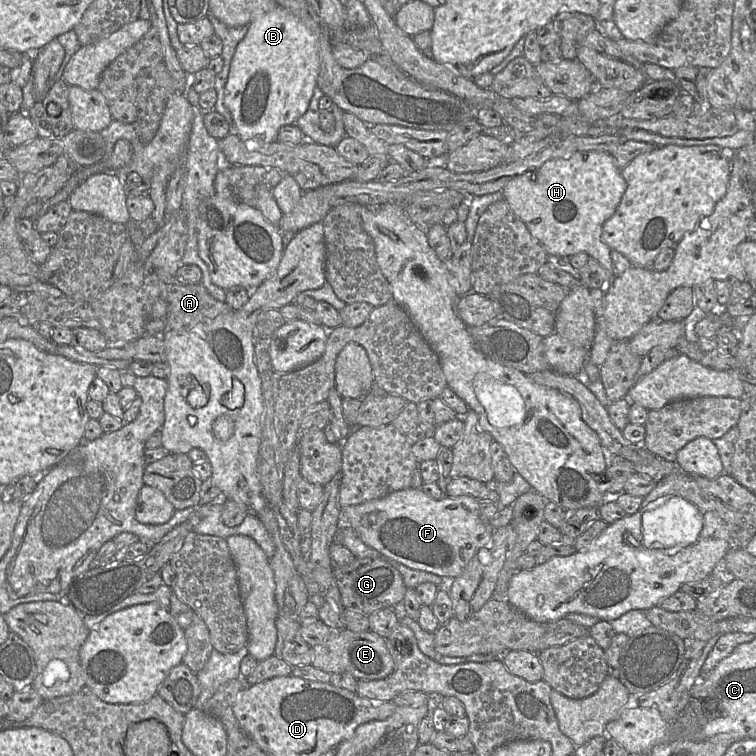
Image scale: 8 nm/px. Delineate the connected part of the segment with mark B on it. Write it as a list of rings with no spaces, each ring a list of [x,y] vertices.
[[[276,5],[272,10],[256,17],[236,47],[225,85],[225,105],[232,114],[239,138],[246,144],[275,142],[283,126],[295,124],[307,111],[317,86],[319,69],[317,37],[297,16]]]

